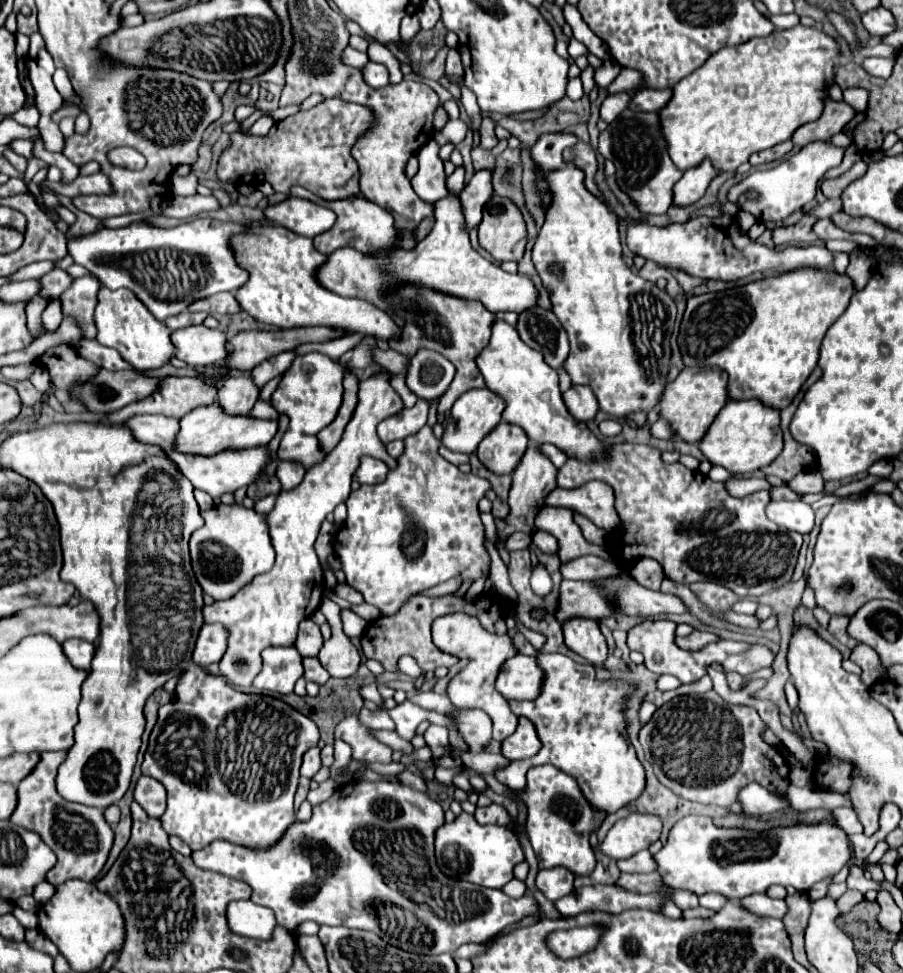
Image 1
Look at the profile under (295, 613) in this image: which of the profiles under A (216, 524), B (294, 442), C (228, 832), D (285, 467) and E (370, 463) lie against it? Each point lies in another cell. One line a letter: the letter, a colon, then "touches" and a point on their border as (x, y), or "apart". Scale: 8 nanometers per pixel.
A: touches (259, 573)
B: touches (317, 463)
C: touches (232, 684)
D: touches (297, 485)
E: touches (374, 458)

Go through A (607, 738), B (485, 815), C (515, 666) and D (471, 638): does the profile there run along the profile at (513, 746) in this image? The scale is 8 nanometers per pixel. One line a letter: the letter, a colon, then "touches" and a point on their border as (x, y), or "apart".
A: touches (537, 736)
B: apart
C: apart
D: touches (514, 732)

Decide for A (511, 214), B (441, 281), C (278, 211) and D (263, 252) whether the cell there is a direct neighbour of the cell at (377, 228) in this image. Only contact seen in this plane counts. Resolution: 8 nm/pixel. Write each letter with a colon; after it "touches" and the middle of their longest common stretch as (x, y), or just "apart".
A: apart
B: touches (351, 248)
C: touches (323, 206)
D: touches (317, 248)

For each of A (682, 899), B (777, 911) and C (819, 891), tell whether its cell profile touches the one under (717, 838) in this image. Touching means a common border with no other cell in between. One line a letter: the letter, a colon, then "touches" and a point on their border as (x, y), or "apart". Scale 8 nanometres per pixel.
A: touches (684, 889)
B: touches (752, 894)
C: touches (818, 882)

